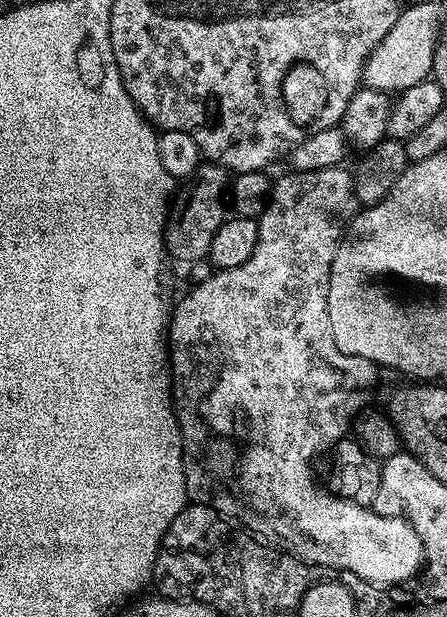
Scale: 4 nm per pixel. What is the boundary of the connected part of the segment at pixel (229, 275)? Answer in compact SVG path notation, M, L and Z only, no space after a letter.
M335 165L325 169L314 171L288 171L285 177L275 178L272 192L268 194L268 206L260 214L256 226L258 227L258 247L254 247L254 255L242 263L242 267L222 269L216 271L212 278L202 282L201 285L193 284L191 290L184 298L175 302L172 316L168 322L168 363L172 370L172 404L176 407L176 418L179 423L180 436L184 440L184 456L187 458L184 466L186 475L186 487L189 498L197 505L209 505L219 513L221 517L235 523L241 530L247 531L257 538L263 539L273 547L279 547L286 553L299 557L303 562L310 559L310 541L318 541L316 547L320 554L316 561L325 565L328 569L334 569L343 565L348 573L361 577L361 582L377 587L398 587L398 579L402 579L402 569L394 571L388 569L392 565L384 565L388 555L382 555L382 565L370 565L362 563L362 553L354 547L348 547L350 529L408 529L411 524L402 517L387 517L378 515L370 507L364 509L359 500L337 495L335 492L327 493L316 486L312 478L312 460L319 453L324 453L328 448L339 446L345 440L348 428L353 428L354 422L360 414L365 412L368 400L372 397L372 388L376 385L377 366L371 361L346 355L338 351L338 343L334 343L334 331L330 331L330 311L328 310L328 284L330 283L330 267L334 263L336 249L340 246L340 239L344 236L348 222L358 212L356 200L356 183L353 174L347 173L347 168Z

